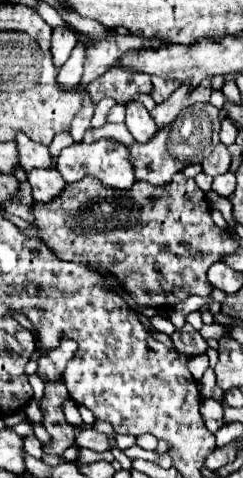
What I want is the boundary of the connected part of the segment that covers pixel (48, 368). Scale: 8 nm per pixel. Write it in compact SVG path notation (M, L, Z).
M62 340L56 350L52 350L48 356L38 358L38 376L44 380L44 384L60 382L60 376L66 370L68 360L72 360L76 354L76 342L74 340Z

